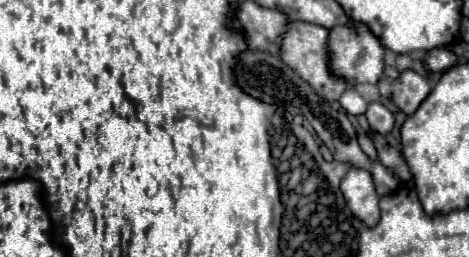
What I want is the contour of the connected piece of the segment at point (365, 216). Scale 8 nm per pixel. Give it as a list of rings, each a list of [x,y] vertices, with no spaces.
[[[350,168],[342,178],[340,190],[344,194],[350,212],[366,226],[374,228],[380,218],[380,208],[378,208],[378,194],[374,190],[372,176],[362,168]]]

